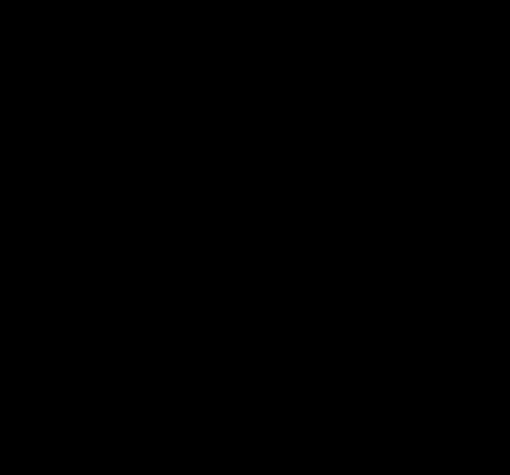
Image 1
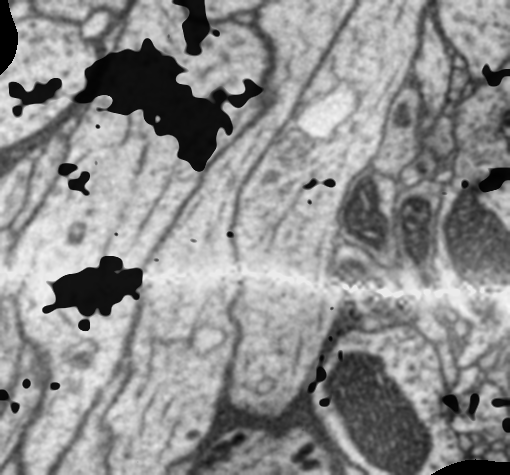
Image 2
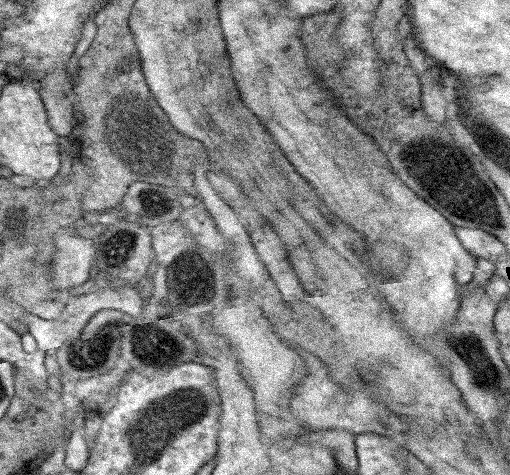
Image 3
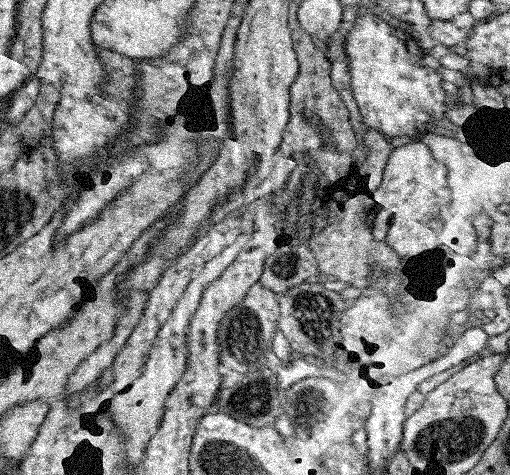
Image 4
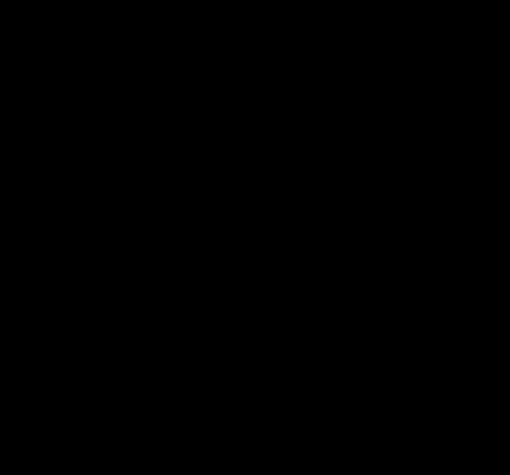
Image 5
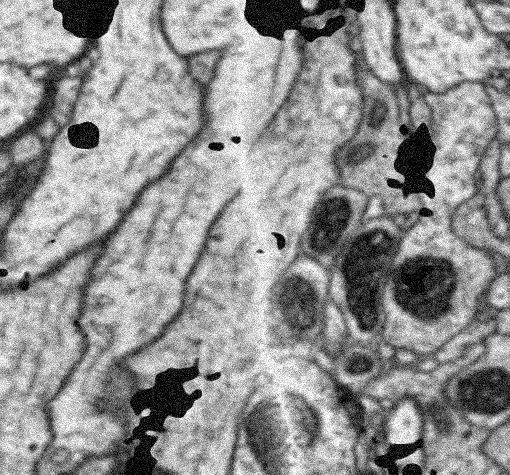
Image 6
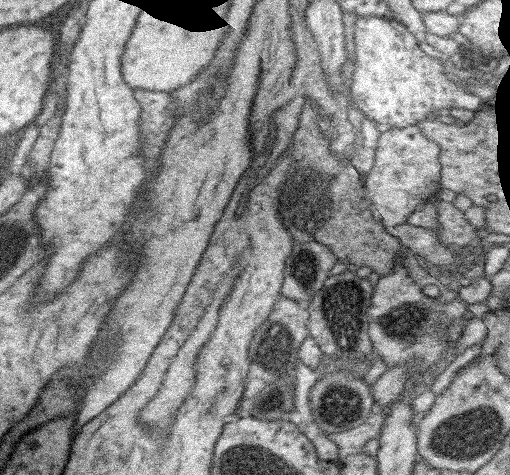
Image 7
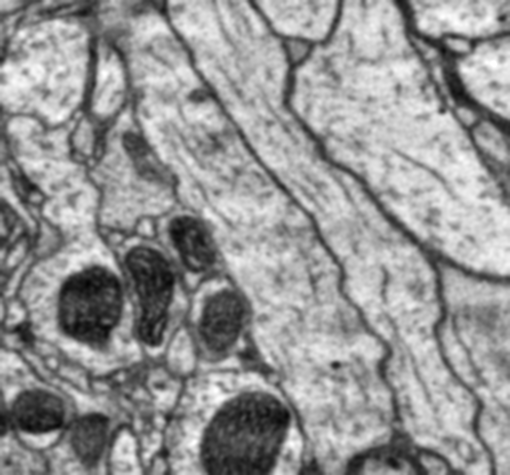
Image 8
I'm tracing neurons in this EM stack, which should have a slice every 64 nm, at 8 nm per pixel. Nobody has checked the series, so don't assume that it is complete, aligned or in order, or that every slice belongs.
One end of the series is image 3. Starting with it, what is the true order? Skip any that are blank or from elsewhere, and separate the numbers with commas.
3, 4, 7, 6, 8, 2

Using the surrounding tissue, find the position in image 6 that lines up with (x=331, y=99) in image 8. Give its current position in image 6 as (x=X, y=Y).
(x=172, y=116)

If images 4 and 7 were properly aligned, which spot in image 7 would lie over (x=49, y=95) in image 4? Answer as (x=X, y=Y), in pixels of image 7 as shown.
(x=54, y=126)

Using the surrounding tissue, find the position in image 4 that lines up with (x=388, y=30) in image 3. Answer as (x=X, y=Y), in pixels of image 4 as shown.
(x=30, y=49)

